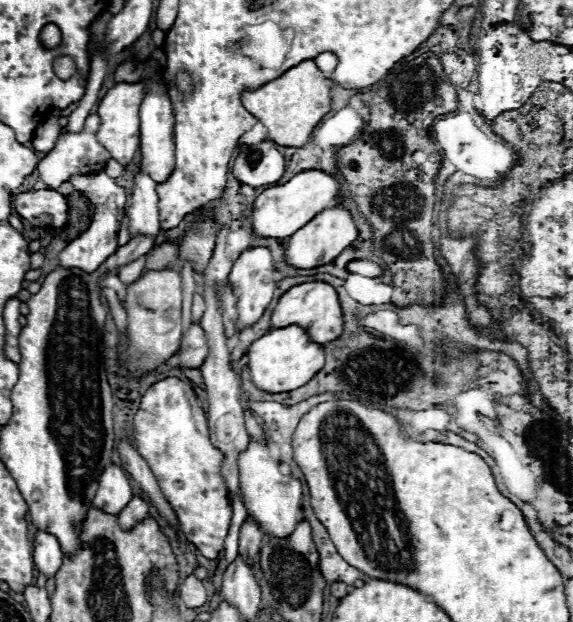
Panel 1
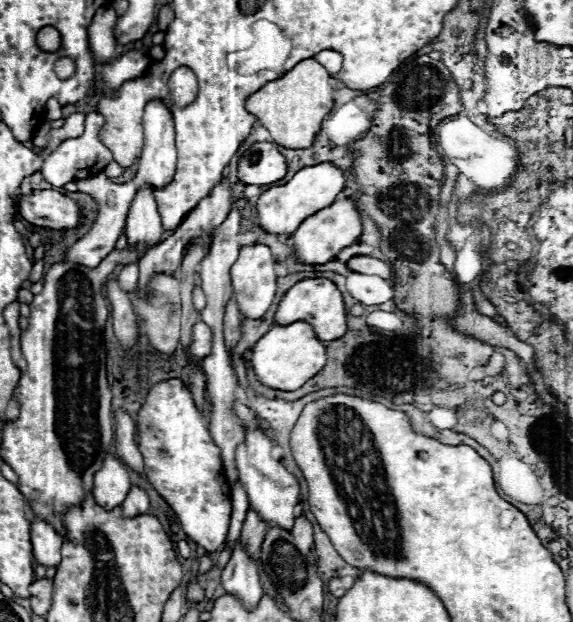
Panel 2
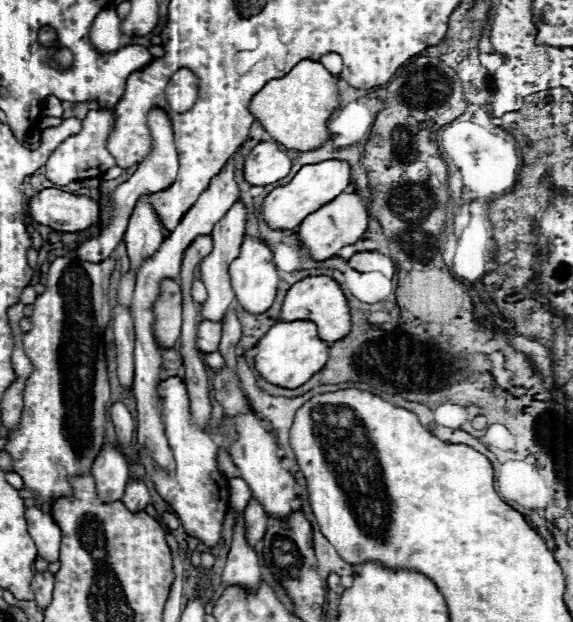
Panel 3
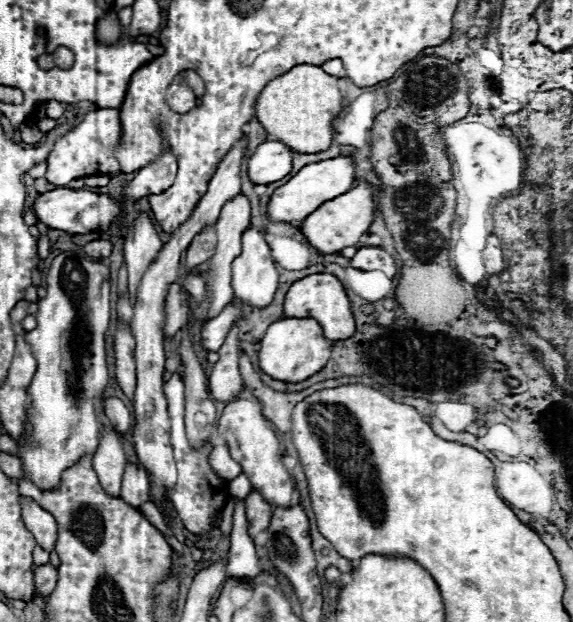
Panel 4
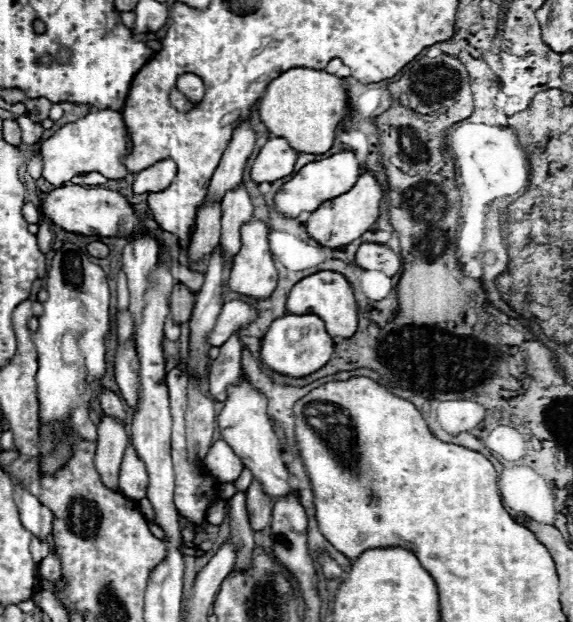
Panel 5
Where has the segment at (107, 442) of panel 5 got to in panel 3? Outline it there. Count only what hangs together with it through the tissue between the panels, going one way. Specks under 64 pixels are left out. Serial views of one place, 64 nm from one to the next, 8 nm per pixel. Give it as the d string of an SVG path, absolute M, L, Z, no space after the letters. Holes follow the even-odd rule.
M104 444L102 452L94 460L92 476L96 480L96 490L102 502L116 502L122 500L126 484L128 484L128 462L124 454L112 446Z

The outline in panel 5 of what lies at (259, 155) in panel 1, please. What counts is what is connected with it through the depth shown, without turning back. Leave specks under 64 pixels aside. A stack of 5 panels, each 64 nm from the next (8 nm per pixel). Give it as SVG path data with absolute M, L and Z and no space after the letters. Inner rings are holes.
M270 138L258 152L258 156L252 164L250 176L258 184L280 180L280 178L292 174L296 156L298 156L298 152L294 148L290 148L286 140Z

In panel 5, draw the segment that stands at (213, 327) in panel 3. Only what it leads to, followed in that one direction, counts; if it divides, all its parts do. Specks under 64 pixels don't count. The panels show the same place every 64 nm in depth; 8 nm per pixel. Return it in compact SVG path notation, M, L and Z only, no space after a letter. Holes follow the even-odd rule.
M242 300L226 302L216 318L216 326L214 326L212 334L208 334L208 344L222 346L230 338L230 334L234 334L242 326L250 324L254 318L256 318L256 310L252 306L248 306L246 302L242 302Z

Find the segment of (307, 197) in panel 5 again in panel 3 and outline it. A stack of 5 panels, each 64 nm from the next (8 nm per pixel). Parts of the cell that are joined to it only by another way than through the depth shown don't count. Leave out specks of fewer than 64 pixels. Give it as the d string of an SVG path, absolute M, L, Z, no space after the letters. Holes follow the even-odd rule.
M324 160L318 164L306 164L298 170L298 174L286 184L274 188L262 202L264 222L272 230L296 230L300 222L316 212L320 206L332 202L338 194L342 194L350 186L350 166L340 160Z

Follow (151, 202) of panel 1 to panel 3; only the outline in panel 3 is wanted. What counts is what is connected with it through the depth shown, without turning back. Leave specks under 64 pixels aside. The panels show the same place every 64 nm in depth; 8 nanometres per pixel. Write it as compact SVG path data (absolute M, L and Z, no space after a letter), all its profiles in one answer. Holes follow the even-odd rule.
M148 196L138 198L124 234L130 268L138 272L140 264L160 248L162 240L162 224L154 212L154 206L148 202Z

